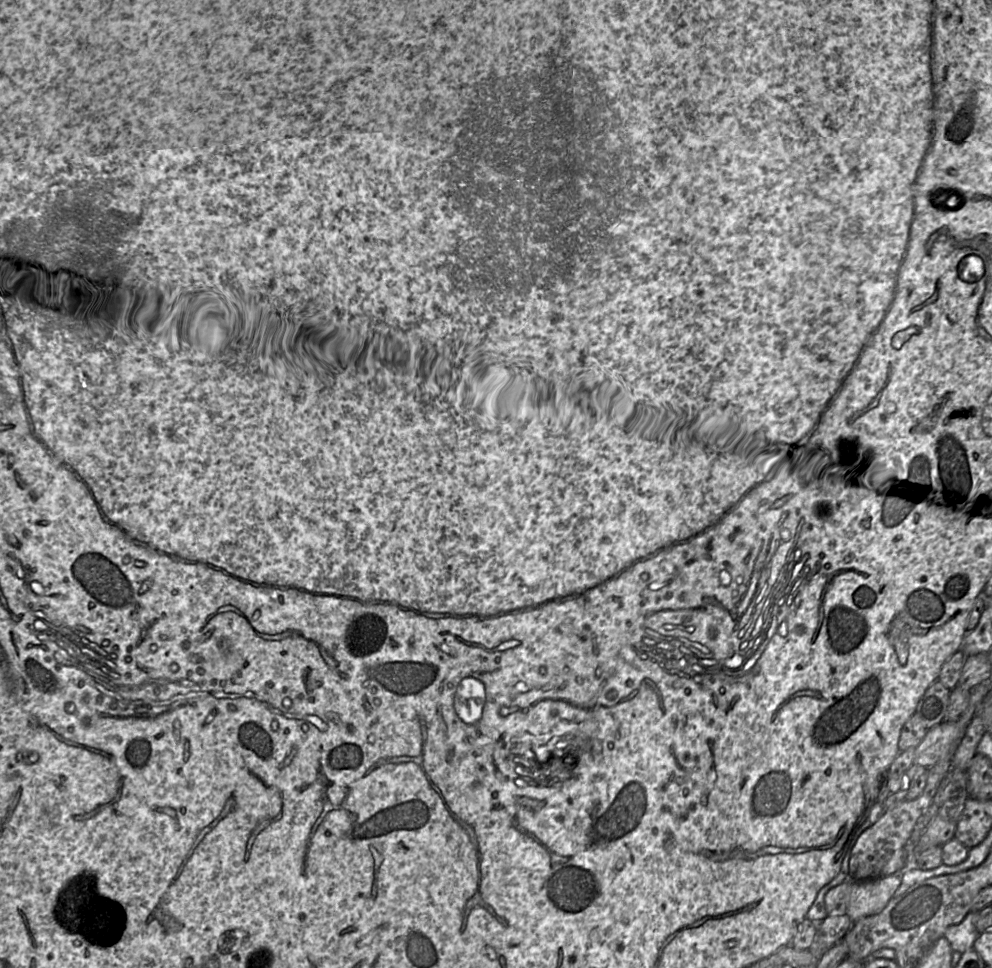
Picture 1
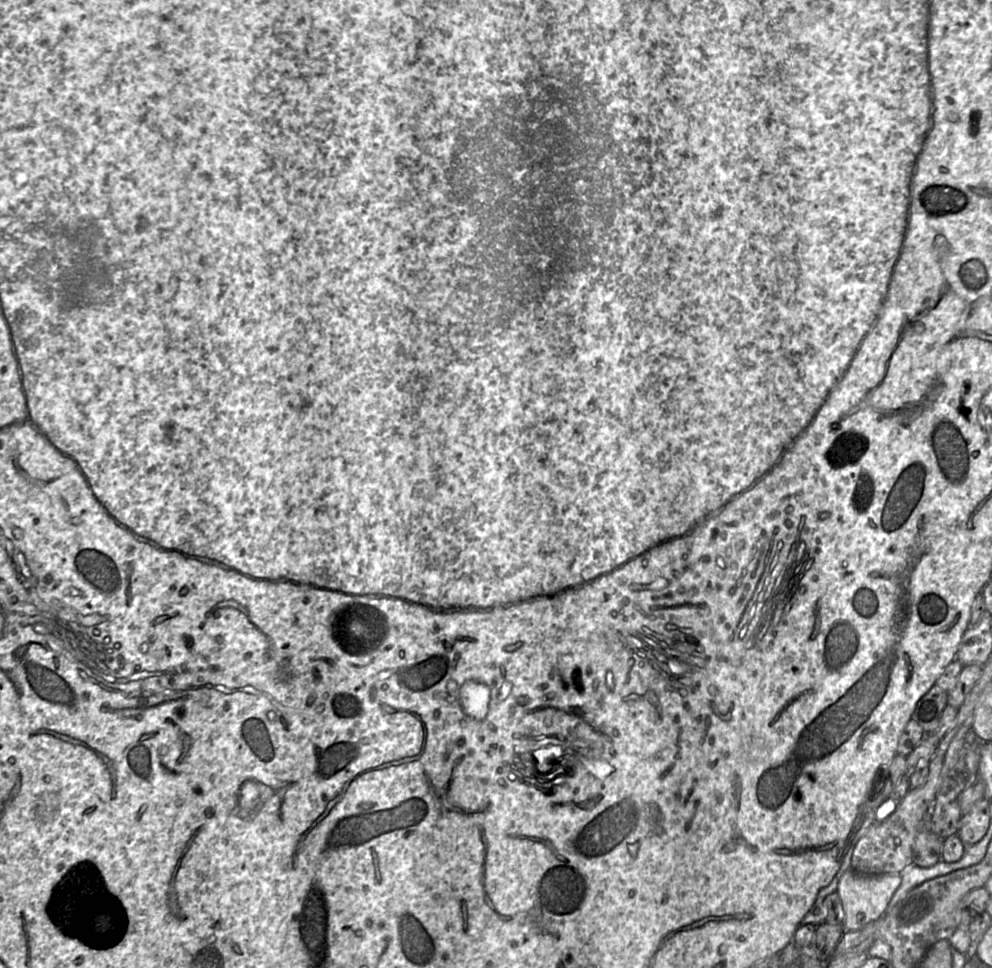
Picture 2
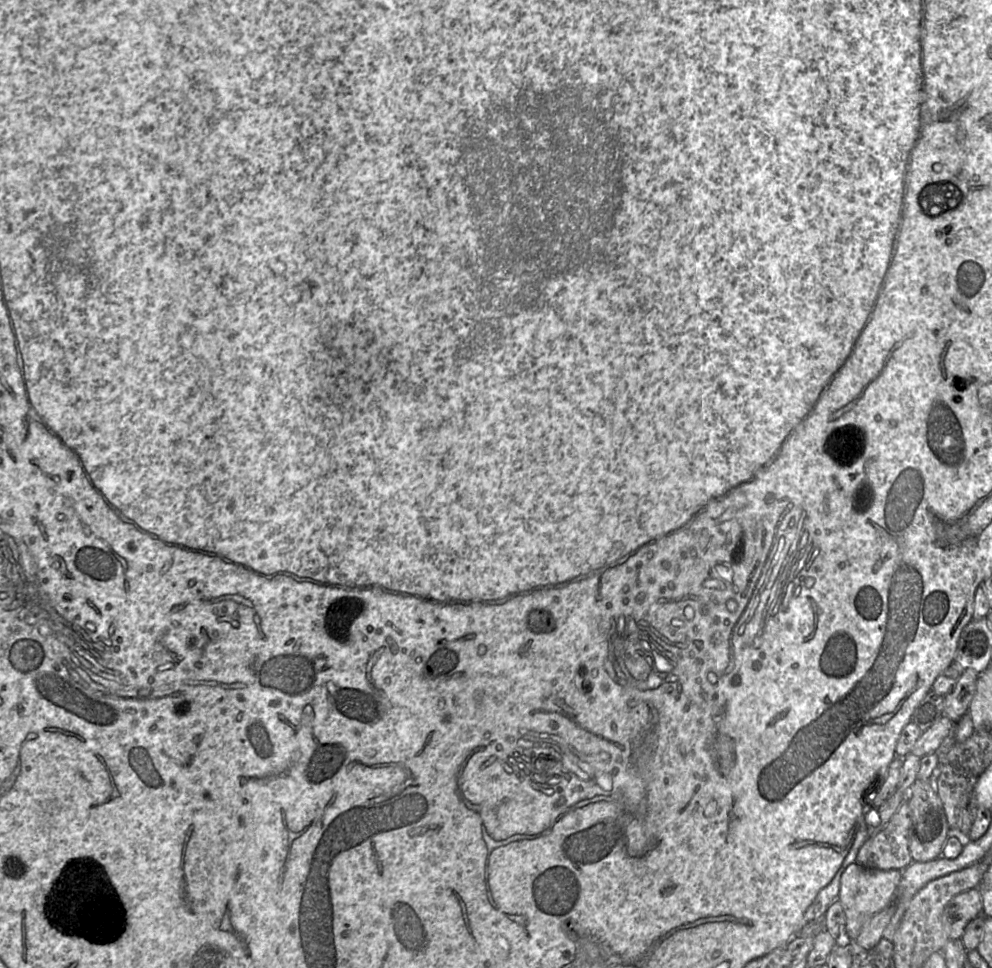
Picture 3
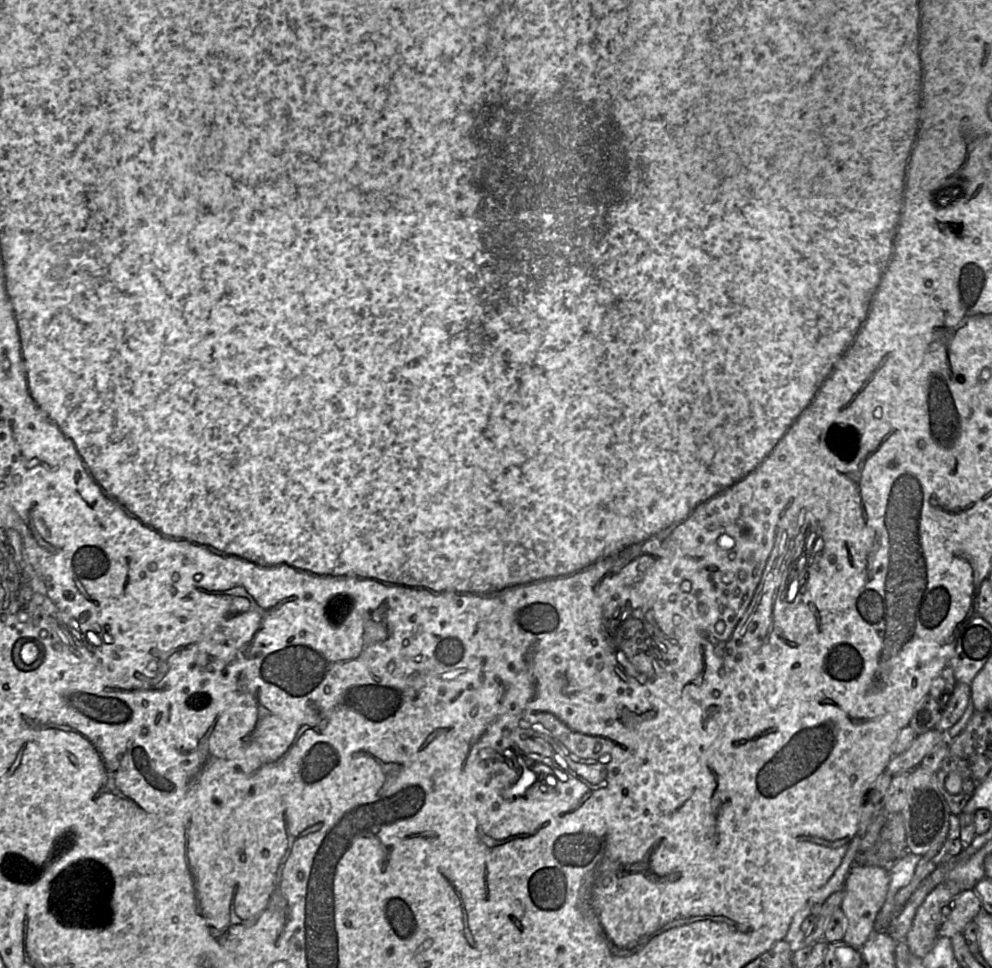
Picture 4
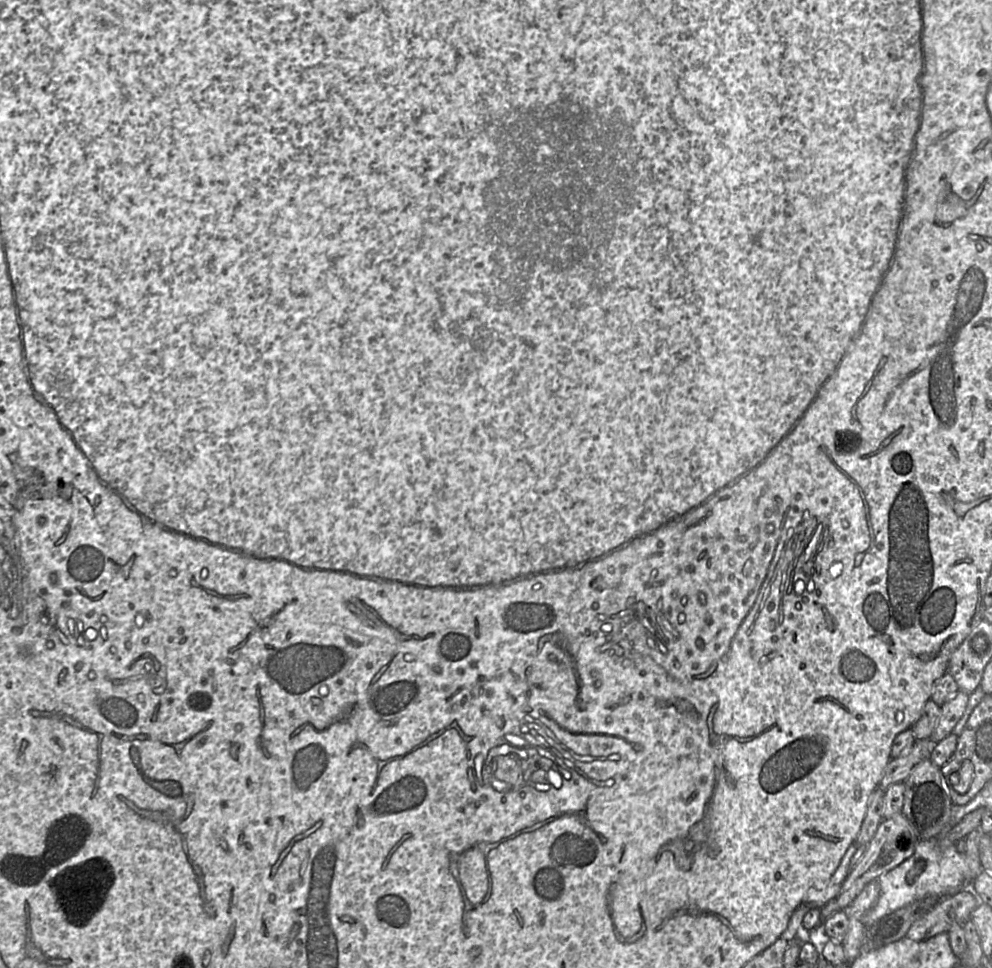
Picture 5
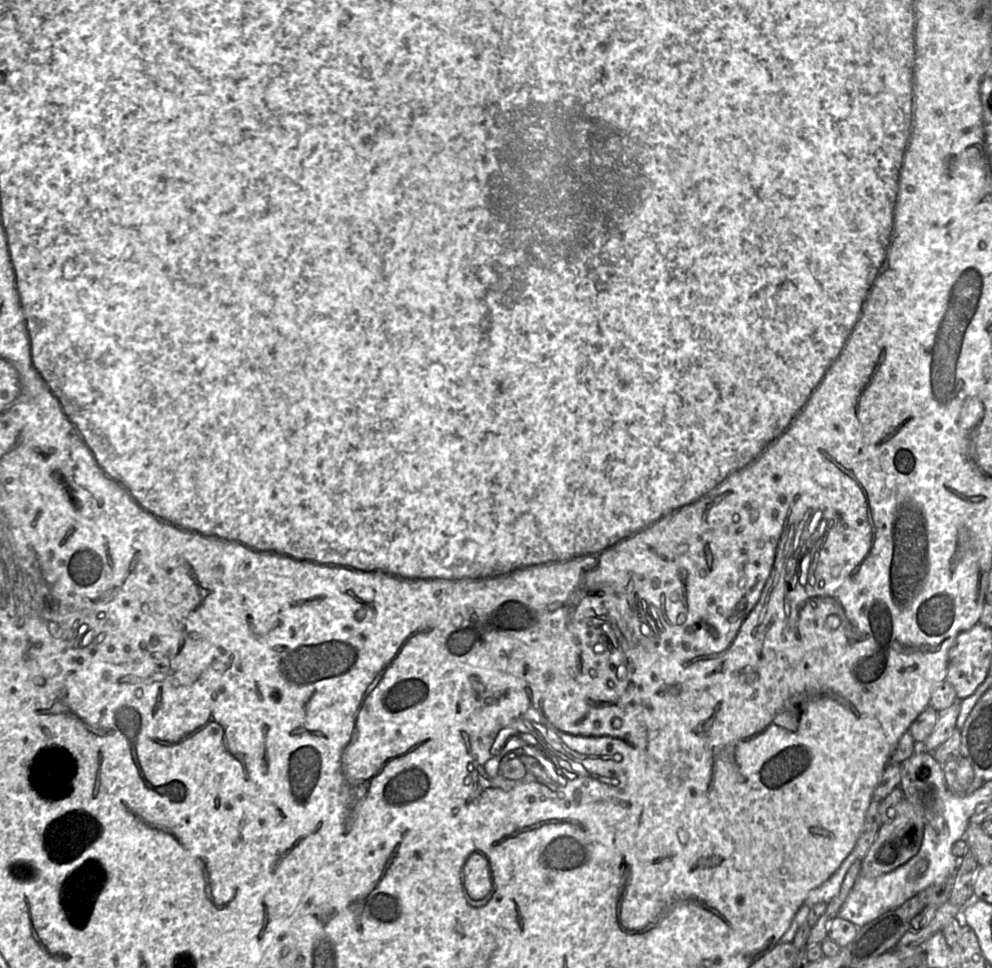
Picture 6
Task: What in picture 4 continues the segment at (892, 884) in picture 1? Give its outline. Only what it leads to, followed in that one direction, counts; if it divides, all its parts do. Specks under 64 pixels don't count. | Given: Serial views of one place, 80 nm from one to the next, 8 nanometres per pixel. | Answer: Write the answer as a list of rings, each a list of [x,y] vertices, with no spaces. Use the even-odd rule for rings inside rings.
[[[856,864],[850,868],[845,879],[844,897],[841,903],[841,909],[846,917],[846,929],[842,940],[850,946],[861,951],[872,931],[874,931],[876,915],[886,900],[889,882],[889,871],[884,868]]]

